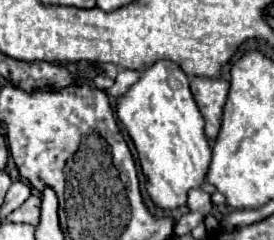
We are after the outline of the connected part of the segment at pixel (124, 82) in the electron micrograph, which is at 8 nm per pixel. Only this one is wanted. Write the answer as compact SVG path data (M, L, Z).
M130 69L118 71L118 77L114 79L114 85L108 89L108 93L110 93L112 97L124 95L124 91L128 91L128 87L132 87L132 83L136 83L138 75L140 75L138 71L130 71Z

